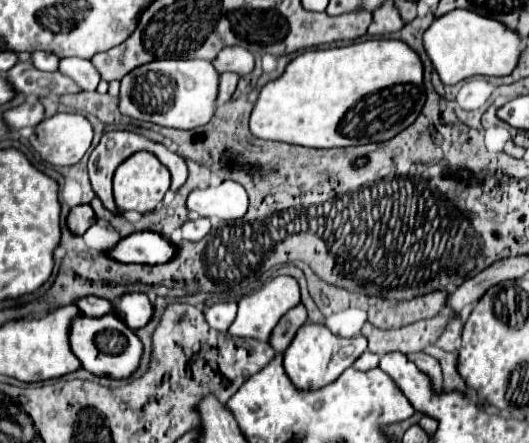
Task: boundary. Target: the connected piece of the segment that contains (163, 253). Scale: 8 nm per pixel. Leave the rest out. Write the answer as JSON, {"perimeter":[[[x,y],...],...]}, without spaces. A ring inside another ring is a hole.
{"perimeter":[[[135,232],[123,238],[109,254],[125,264],[163,264],[175,258],[177,246],[159,232]]]}

